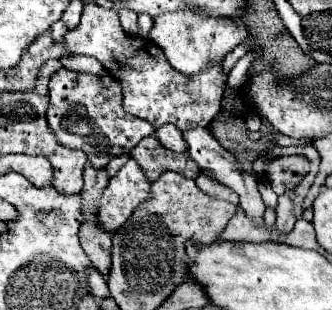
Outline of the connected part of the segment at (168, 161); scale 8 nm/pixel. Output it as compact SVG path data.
M154 135L144 137L130 151L130 155L142 167L144 175L148 175L148 181L156 181L164 171L174 171L188 179L196 179L196 175L200 175L200 169L196 167L196 163L192 163L188 153L168 151Z

